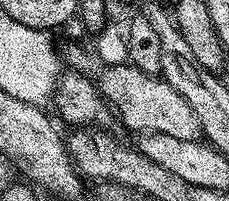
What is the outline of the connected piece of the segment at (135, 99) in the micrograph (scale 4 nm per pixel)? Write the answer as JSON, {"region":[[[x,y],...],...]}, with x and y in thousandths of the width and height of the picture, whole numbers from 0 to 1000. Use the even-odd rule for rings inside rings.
{"region":[[[559,308],[463,328],[441,393],[432,388],[432,448],[463,517],[528,587],[546,632],[568,632],[594,662],[646,662],[690,652],[729,662],[747,682],[799,682],[803,692],[860,692],[878,647],[834,522],[782,463],[681,368],[646,373],[598,333],[563,333]]]}

